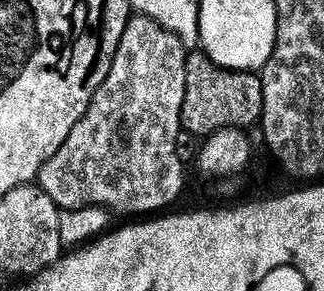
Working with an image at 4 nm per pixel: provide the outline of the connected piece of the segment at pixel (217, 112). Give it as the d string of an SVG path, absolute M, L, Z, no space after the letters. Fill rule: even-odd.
M195 50L187 58L187 89L183 103L183 128L206 138L224 126L253 125L263 115L260 77L254 72L233 72L217 66L206 52ZM196 51L196 52L195 52Z

